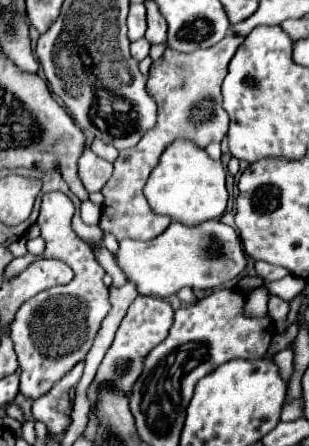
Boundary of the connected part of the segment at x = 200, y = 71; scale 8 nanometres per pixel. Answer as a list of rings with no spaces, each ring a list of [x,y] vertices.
[[[232,31],[218,45],[210,49],[198,49],[194,53],[180,53],[166,49],[164,55],[152,63],[148,77],[148,93],[158,99],[158,123],[138,141],[138,145],[120,151],[114,161],[114,175],[102,187],[104,205],[100,217],[100,229],[112,233],[118,241],[122,239],[154,239],[170,225],[168,217],[154,215],[142,189],[148,181],[150,171],[158,165],[162,151],[178,137],[188,137],[200,147],[216,141],[220,143],[228,131],[228,115],[222,107],[222,79],[226,77],[228,63],[234,57],[234,51],[240,47],[242,37]]]

